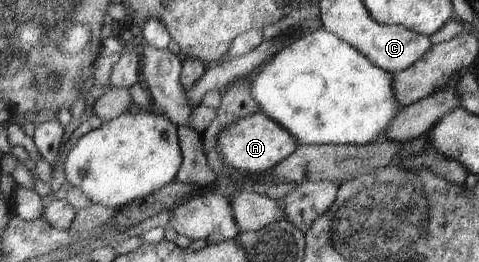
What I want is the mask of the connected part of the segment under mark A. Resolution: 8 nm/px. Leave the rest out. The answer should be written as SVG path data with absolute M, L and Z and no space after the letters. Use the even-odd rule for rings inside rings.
M258 112L244 119L235 121L227 127L218 140L217 151L224 162L229 163L236 172L246 174L266 174L282 160L290 157L297 150L297 140L286 129L264 113Z

